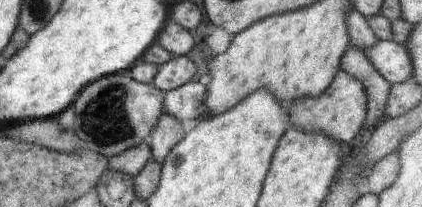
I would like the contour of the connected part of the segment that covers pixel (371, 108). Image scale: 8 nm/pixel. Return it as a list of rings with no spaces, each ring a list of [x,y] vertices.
[[[355,46],[350,47],[343,54],[340,61],[340,69],[353,76],[363,84],[367,98],[367,117],[364,125],[369,128],[371,123],[382,121],[384,107],[390,90],[381,74],[373,67],[365,51]]]

